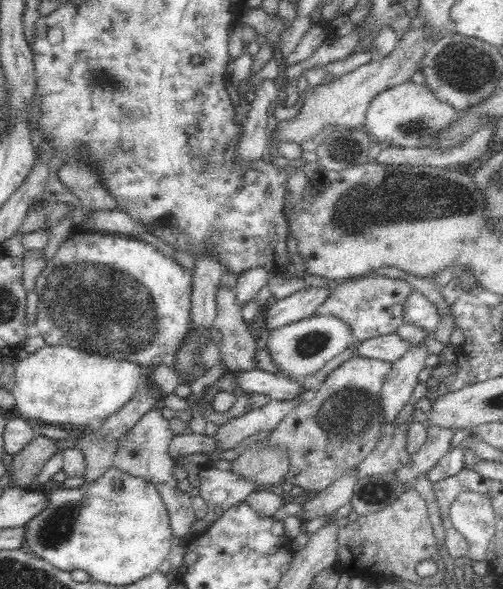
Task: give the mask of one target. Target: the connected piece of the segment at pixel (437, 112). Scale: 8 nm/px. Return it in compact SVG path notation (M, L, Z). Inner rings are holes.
M405 82L385 89L371 101L361 127L383 147L432 147L439 133L459 117L459 110L437 100L427 84Z

